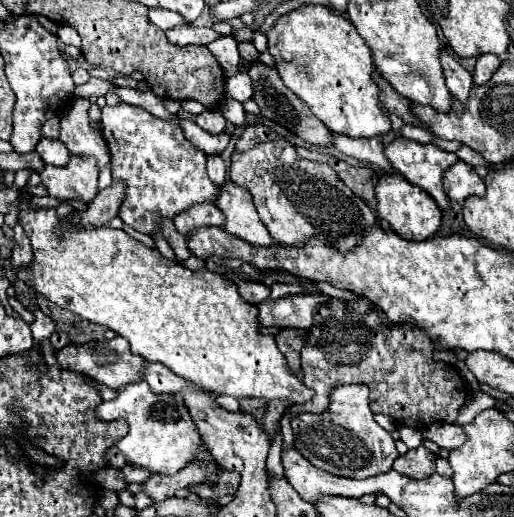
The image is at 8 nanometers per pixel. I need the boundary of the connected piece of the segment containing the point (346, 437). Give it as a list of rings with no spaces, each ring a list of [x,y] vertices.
[[[362,383],[336,387],[332,391],[328,411],[320,415],[302,413],[292,419],[292,429],[294,429],[294,447],[314,467],[324,469],[330,475],[366,479],[372,475],[388,473],[392,469],[394,459],[398,457],[392,435],[374,421],[374,413],[370,409],[368,399],[368,387]]]

